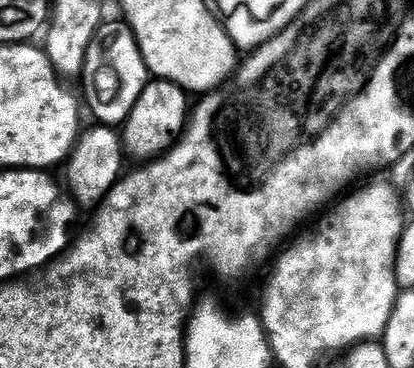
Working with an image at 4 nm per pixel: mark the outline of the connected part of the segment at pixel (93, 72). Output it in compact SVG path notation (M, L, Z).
M120 20L111 21L104 22L92 37L81 80L87 103L95 117L93 119L100 124L115 127L124 124L129 117L139 95L148 85L151 74L141 52L138 51L137 41L128 24Z

